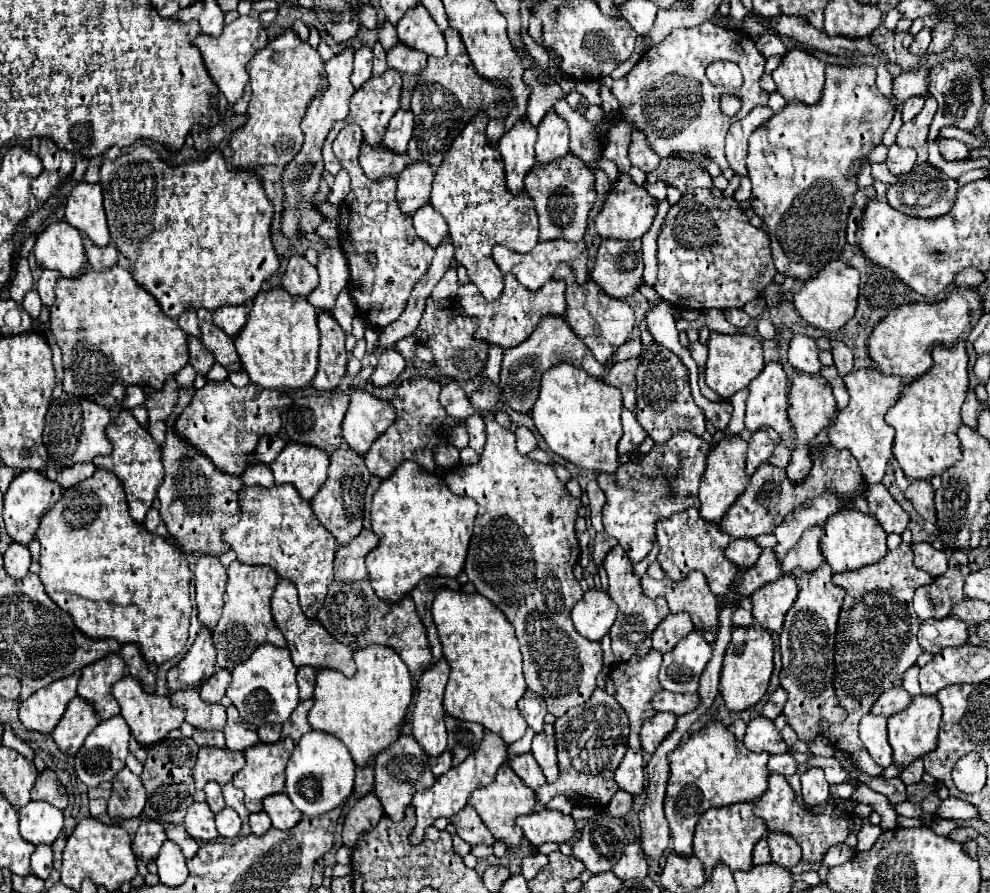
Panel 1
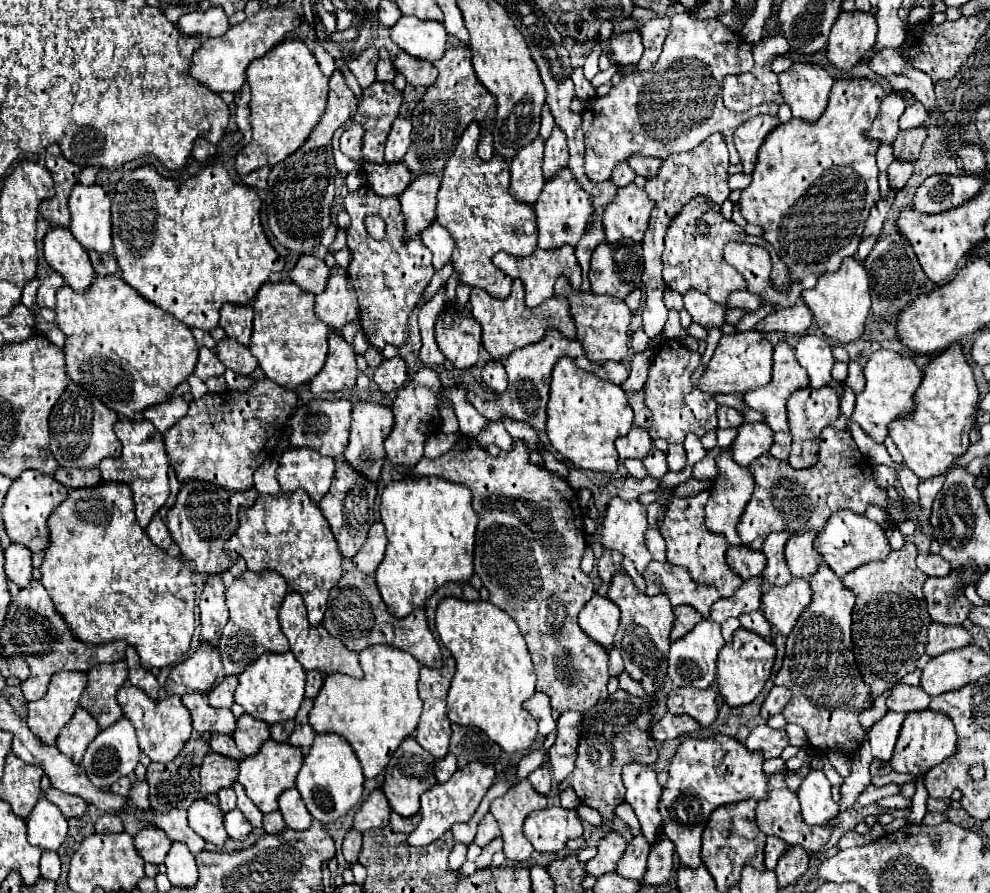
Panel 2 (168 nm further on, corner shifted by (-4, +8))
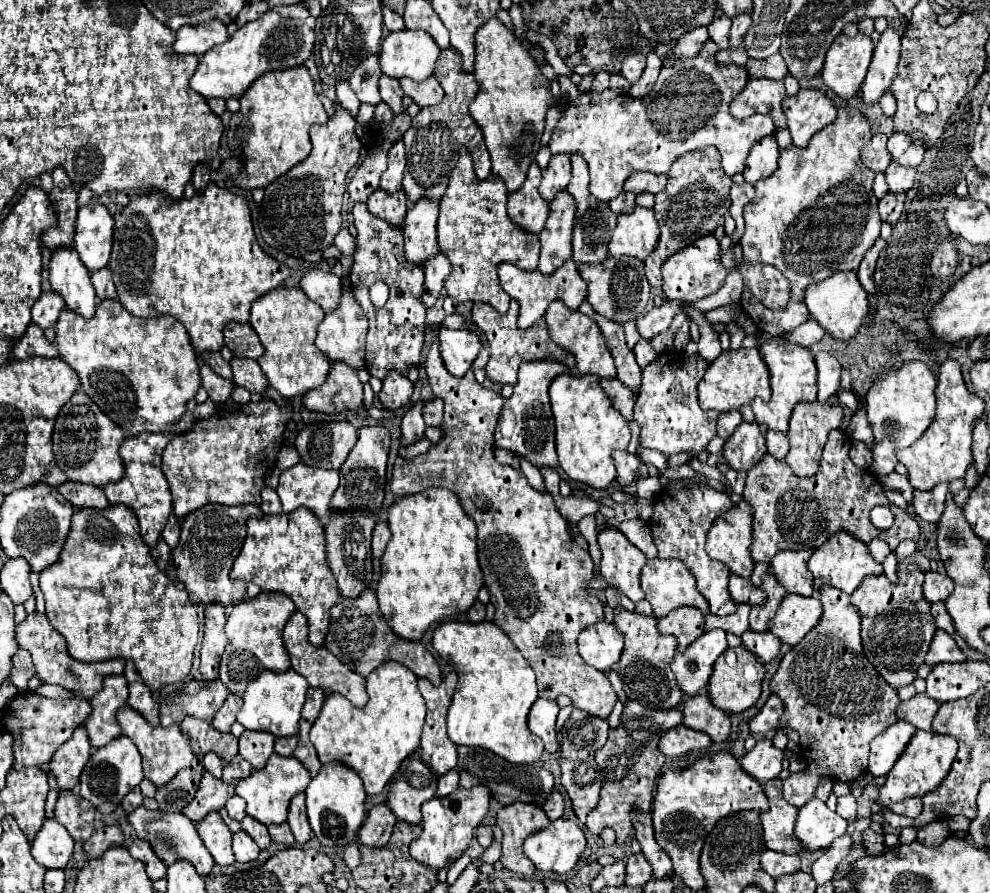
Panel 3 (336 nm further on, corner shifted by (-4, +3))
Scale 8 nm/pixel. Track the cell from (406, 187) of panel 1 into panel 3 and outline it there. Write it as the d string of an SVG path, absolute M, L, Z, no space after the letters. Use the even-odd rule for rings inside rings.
M420 198L404 218L404 254L408 260L424 264L426 258L436 254L436 218L438 202L430 198Z

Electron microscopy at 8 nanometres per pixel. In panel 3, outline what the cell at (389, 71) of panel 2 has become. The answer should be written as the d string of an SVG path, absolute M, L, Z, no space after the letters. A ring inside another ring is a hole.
M380 76L380 96L386 104L390 104L392 112L394 114L400 114L404 108L402 108L402 88L398 84L398 80L390 78L390 76Z

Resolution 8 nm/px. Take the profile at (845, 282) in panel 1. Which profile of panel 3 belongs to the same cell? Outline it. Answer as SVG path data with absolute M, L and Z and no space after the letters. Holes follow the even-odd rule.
M838 272L818 284L812 284L806 288L806 306L810 310L810 316L834 338L842 342L850 342L856 338L860 328L864 326L864 320L870 312L868 294L862 288L862 284L856 278L856 272Z

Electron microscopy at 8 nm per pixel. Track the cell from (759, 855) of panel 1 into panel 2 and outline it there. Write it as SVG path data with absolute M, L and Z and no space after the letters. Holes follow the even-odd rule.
M768 837L766 847L764 847L764 859L766 859L766 869L774 869L778 859L782 857L782 853L788 849L788 845L778 839L778 837Z

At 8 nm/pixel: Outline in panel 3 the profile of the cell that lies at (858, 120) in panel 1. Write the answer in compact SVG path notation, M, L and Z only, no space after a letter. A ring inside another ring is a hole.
M842 108L842 110L838 110L836 120L834 120L832 124L828 124L824 130L820 130L818 134L814 134L814 138L810 140L810 144L808 144L806 148L796 148L796 146L792 146L792 148L784 148L784 150L780 150L778 170L776 170L770 178L762 178L762 180L758 180L758 182L754 184L756 194L754 194L754 198L752 198L752 200L746 204L746 208L744 208L746 230L744 230L744 234L742 234L742 238L740 238L740 244L742 244L742 250L744 250L744 260L746 260L746 262L764 262L764 264L772 264L772 266L776 266L776 268L790 280L790 286L792 286L792 300L790 300L790 304L788 304L782 312L772 312L772 310L768 310L768 308L764 308L762 304L752 302L754 296L752 296L750 290L744 290L744 292L742 292L740 306L742 306L742 310L754 320L754 324L756 324L760 330L766 330L766 332L770 332L770 334L776 334L776 332L792 330L792 328L796 328L798 324L806 322L806 320L808 320L808 308L806 308L806 304L804 304L804 290L806 290L810 284L814 284L814 282L822 282L824 278L832 276L832 274L838 272L838 270L856 270L856 268L860 266L862 254L874 244L874 238L880 236L878 200L876 200L874 190L872 190L872 184L874 184L874 172L872 172L870 168L866 168L866 166L862 164L862 160L860 160L860 148L862 148L864 144L868 144L870 140L872 140L872 122L870 122L864 114L860 114L858 110Z

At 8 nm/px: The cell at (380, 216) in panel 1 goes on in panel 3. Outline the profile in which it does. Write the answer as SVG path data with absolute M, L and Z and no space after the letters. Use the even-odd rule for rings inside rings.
M358 202L352 208L354 226L358 230L356 236L356 252L354 264L350 270L350 286L354 298L358 298L364 308L370 328L366 336L366 368L372 376L384 378L388 370L398 370L406 374L408 366L418 364L422 344L424 344L424 322L426 322L426 306L422 306L422 286L424 286L424 268L416 262L406 262L402 250L402 230L400 226L388 224L386 220L368 212L366 204ZM374 282L386 282L390 288L390 300L382 310L372 310L368 288Z

